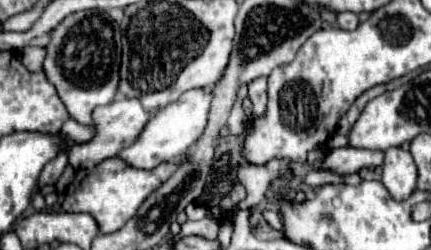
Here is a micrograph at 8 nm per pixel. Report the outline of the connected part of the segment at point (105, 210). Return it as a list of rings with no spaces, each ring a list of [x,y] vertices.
[[[112,157],[112,159],[106,159],[104,163],[100,163],[94,171],[80,169],[80,171],[76,171],[74,181],[66,189],[62,209],[72,211],[72,213],[90,213],[98,221],[102,233],[114,233],[120,227],[124,227],[124,223],[128,219],[132,219],[132,215],[136,215],[140,203],[144,203],[144,199],[152,191],[156,191],[156,187],[160,187],[160,183],[164,183],[172,177],[172,171],[176,171],[176,167],[180,167],[182,161],[184,159],[178,159],[172,163],[162,163],[156,169],[142,171],[142,169],[134,169],[134,167],[126,165],[124,161]]]

